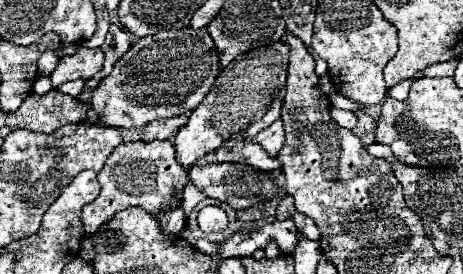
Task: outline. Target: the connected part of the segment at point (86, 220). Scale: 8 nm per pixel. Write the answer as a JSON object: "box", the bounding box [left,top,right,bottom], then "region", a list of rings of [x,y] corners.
{"box":[81,142,187,234],"region":[[[123,142],[105,162],[105,168],[99,172],[101,194],[89,202],[81,212],[81,222],[87,234],[93,234],[103,222],[107,222],[115,212],[125,208],[143,208],[157,218],[157,212],[165,208],[181,206],[181,194],[187,186],[187,170],[181,168],[175,156],[175,146],[167,142]]]}

